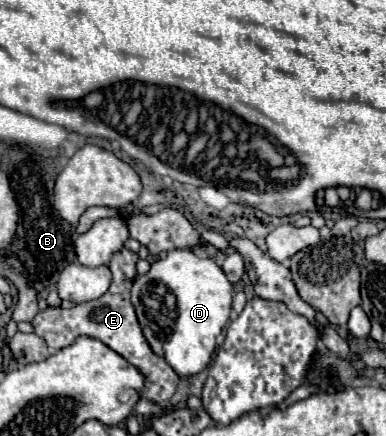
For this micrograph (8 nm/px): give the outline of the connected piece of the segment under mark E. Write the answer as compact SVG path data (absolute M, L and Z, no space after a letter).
M122 248L110 262L110 272L112 272L112 284L108 292L96 300L78 304L74 308L46 308L44 312L38 312L36 318L32 320L32 326L40 338L46 340L50 350L62 350L70 346L78 336L90 336L100 342L104 342L108 348L118 352L124 360L128 360L138 372L144 376L144 386L142 386L142 398L154 402L160 410L168 412L172 410L172 396L176 392L176 386L180 378L176 372L166 364L164 358L156 356L150 348L148 342L144 340L144 334L140 330L140 324L136 320L134 308L130 304L130 288L136 278L136 262L138 254Z

